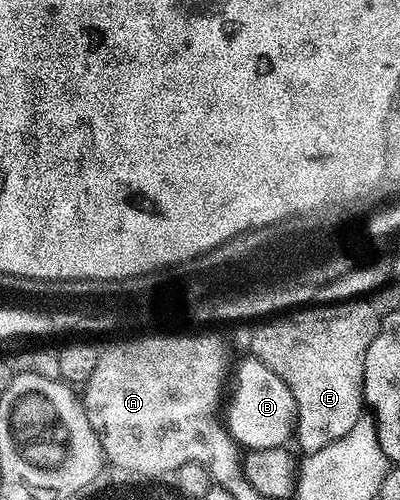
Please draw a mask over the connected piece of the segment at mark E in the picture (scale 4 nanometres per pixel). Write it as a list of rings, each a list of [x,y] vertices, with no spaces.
[[[366,299],[339,301],[336,305],[312,305],[303,307],[285,315],[275,316],[265,323],[250,337],[249,352],[257,357],[268,371],[272,371],[292,391],[292,399],[298,405],[296,422],[296,442],[309,455],[328,447],[338,441],[364,415],[362,388],[364,387],[364,359],[368,355],[368,347],[372,339],[376,339],[380,320],[368,308]]]

